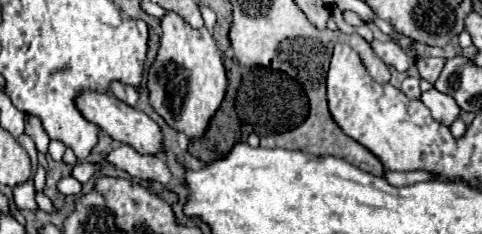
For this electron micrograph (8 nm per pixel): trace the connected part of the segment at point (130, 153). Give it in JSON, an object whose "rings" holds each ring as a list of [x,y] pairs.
{"rings":[[[120,145],[118,149],[112,149],[106,155],[106,161],[114,165],[116,169],[122,169],[128,175],[138,177],[138,179],[154,179],[162,185],[168,185],[172,181],[170,169],[166,167],[162,157],[158,159],[152,155],[142,155],[130,145]]]}

